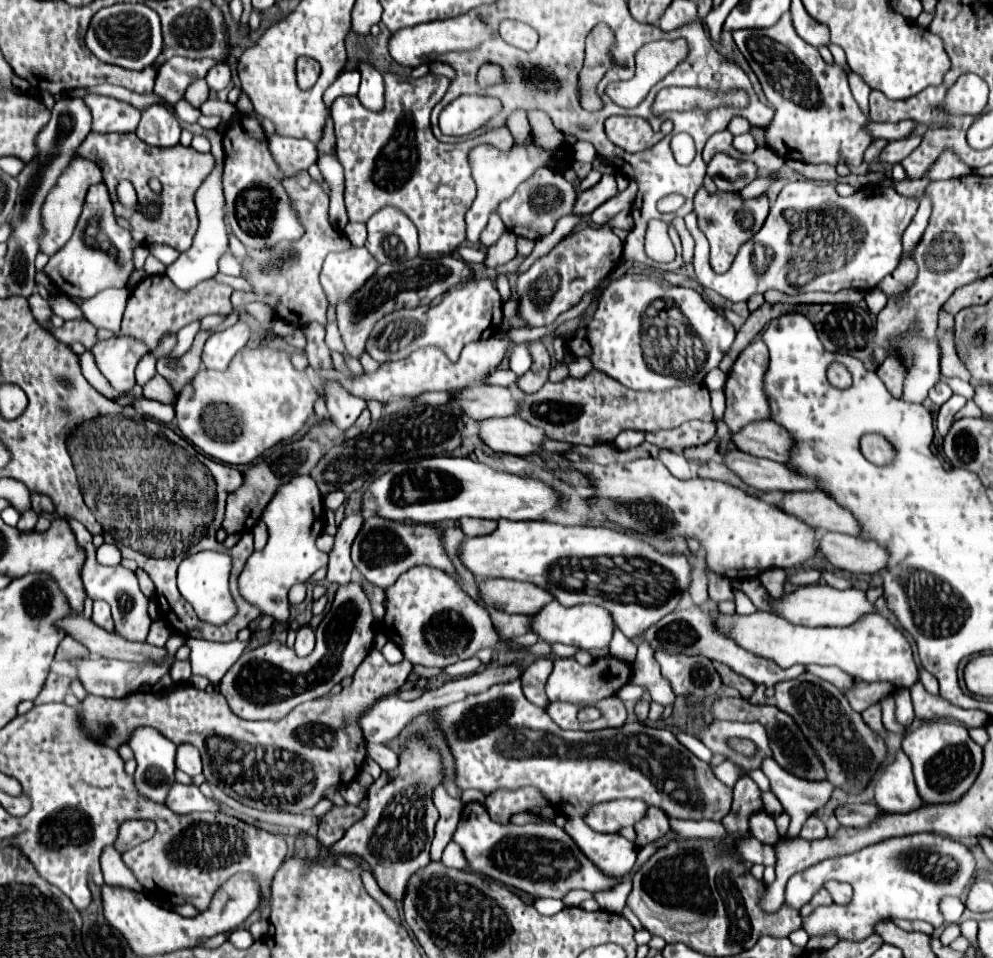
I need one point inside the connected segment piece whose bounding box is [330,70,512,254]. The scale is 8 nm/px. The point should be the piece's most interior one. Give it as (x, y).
(391, 158)

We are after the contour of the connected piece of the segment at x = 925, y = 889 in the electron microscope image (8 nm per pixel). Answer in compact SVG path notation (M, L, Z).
M908 834L900 838L888 838L858 852L822 860L788 880L786 906L800 910L828 880L848 882L854 888L854 898L848 906L826 906L814 910L812 916L802 920L802 928L812 934L824 934L834 930L840 940L862 940L874 932L878 920L924 920L934 928L944 924L940 912L940 900L944 896L962 896L976 872L974 854L948 838L936 834Z

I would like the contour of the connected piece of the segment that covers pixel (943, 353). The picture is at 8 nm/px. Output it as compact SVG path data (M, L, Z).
M944 332L942 336L938 336L938 346L940 346L940 372L942 378L960 378L960 380L970 380L970 372L966 370L966 366L960 362L956 348L954 348L954 338L952 334Z

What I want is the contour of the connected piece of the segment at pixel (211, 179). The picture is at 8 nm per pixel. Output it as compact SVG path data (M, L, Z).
M216 162L212 174L204 180L204 184L196 190L194 196L196 210L198 210L198 232L194 236L194 242L190 250L182 252L174 264L166 268L166 276L184 292L192 290L200 282L214 278L218 274L218 262L228 252L228 230L224 222L224 194L222 194L222 164Z

